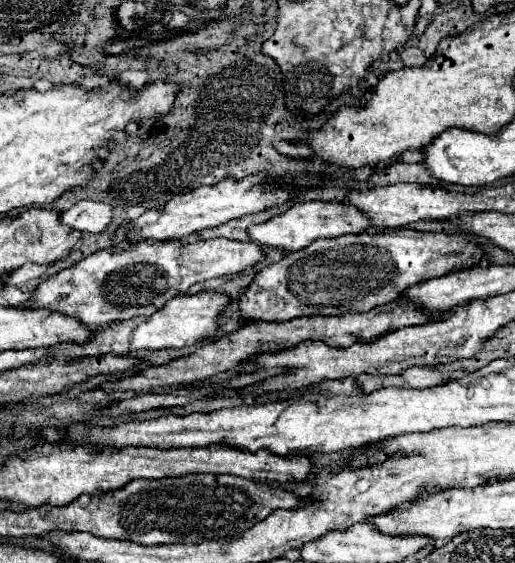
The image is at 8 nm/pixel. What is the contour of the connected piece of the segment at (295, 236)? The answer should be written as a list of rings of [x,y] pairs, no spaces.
[[[307,201],[307,203],[297,203],[289,207],[285,213],[279,213],[271,217],[265,223],[251,225],[247,229],[249,239],[265,245],[265,247],[277,247],[285,251],[297,251],[307,247],[319,237],[341,237],[345,233],[361,233],[369,227],[369,219],[355,207],[345,205],[345,203],[323,203],[323,201]]]

